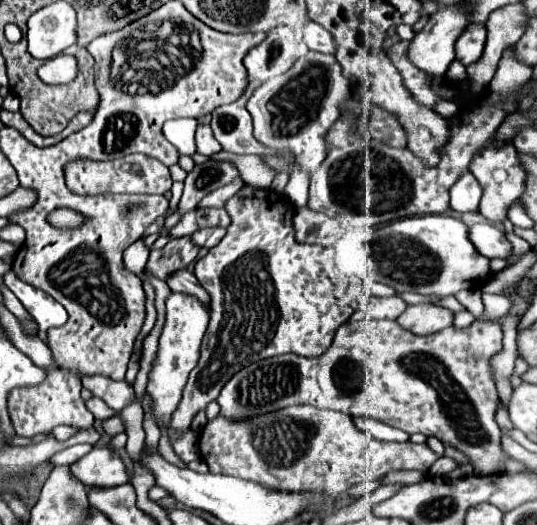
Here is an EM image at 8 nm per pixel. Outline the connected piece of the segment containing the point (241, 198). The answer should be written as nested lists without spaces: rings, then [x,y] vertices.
[[[245,183],[225,203],[225,209],[231,215],[227,235],[195,265],[197,279],[201,279],[201,285],[211,295],[211,319],[201,343],[199,363],[189,373],[183,399],[173,413],[171,429],[177,431],[187,431],[191,427],[193,415],[205,409],[207,403],[219,395],[221,387],[245,365],[281,353],[297,353],[305,357],[321,355],[331,345],[337,327],[349,321],[349,317],[364,303],[368,303],[370,297],[375,297],[373,285],[379,281],[377,261],[373,255],[373,231],[379,229],[379,225],[392,222],[377,223],[375,213],[371,219],[367,219],[367,211],[357,219],[353,219],[353,215],[349,217],[349,213],[341,213],[337,219],[343,229],[341,239],[330,248],[315,247],[295,241],[293,205],[285,195],[273,189],[259,189]]]

